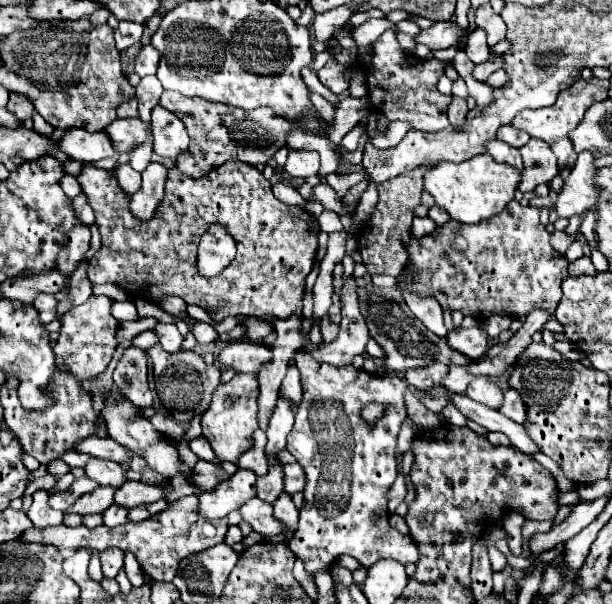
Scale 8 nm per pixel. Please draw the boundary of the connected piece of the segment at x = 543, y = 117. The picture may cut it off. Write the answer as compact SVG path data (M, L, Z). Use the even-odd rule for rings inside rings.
M577 80L571 88L563 90L557 96L557 102L553 106L539 108L539 110L523 110L511 120L511 126L525 130L533 138L541 138L553 150L553 154L557 156L559 172L563 168L573 168L573 164L577 160L577 152L573 150L573 144L569 140L569 132L575 128L575 124L579 124L579 120L583 118L587 106L591 104L591 100L589 100L591 96L585 96L585 88L591 88L591 84L581 84L581 80Z

